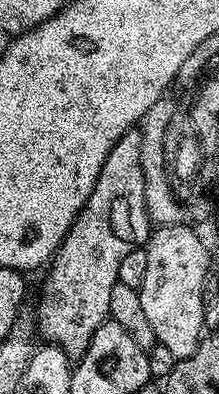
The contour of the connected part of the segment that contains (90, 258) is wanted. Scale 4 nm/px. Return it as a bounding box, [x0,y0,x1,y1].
[35,128,150,360]

